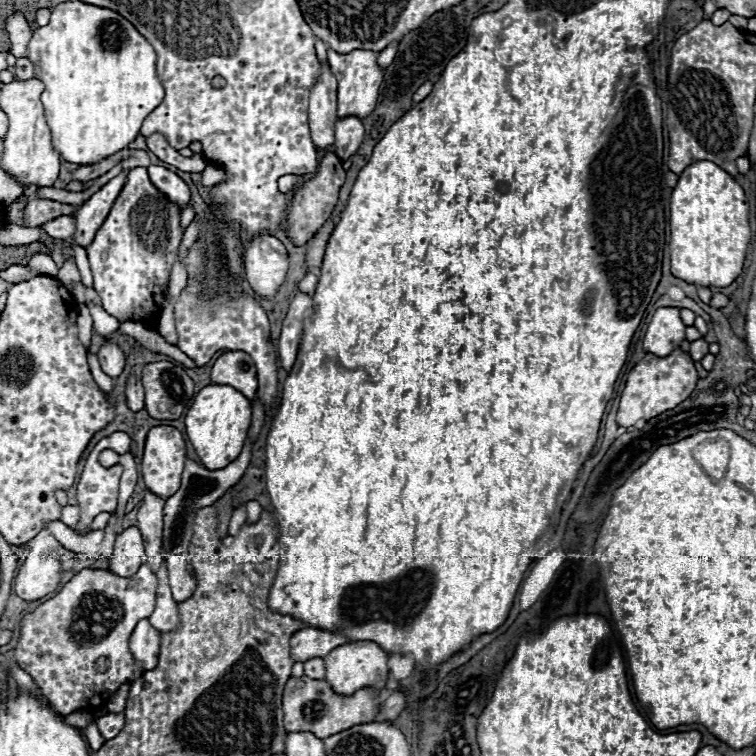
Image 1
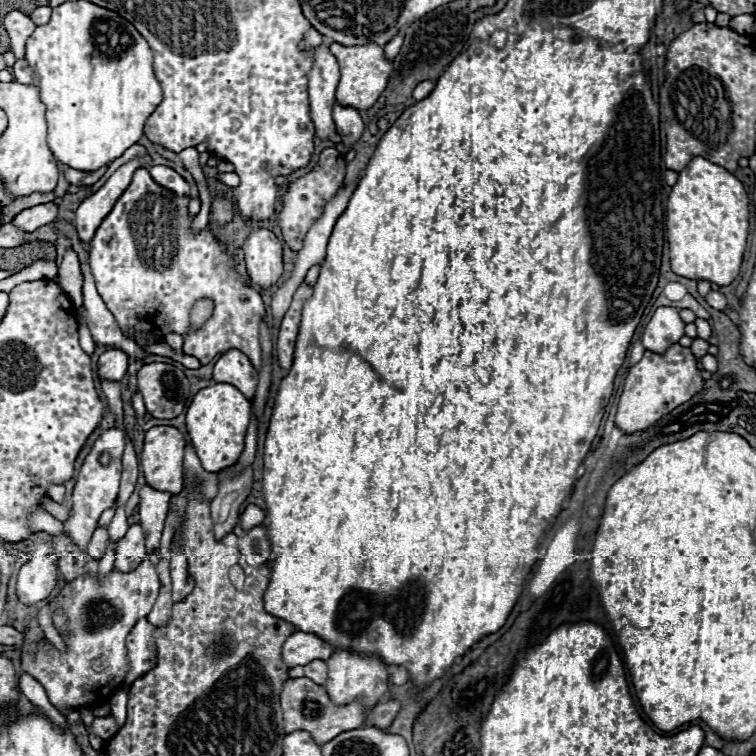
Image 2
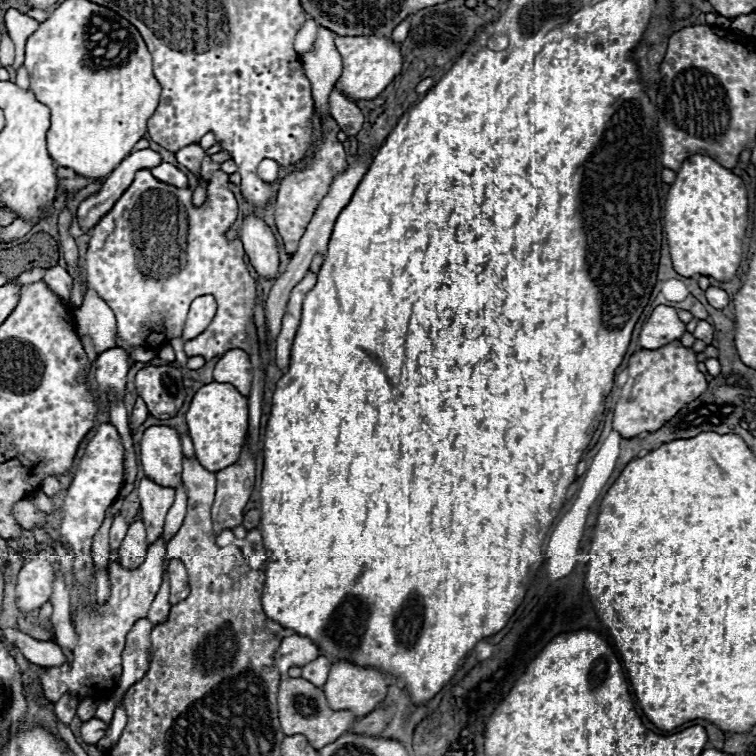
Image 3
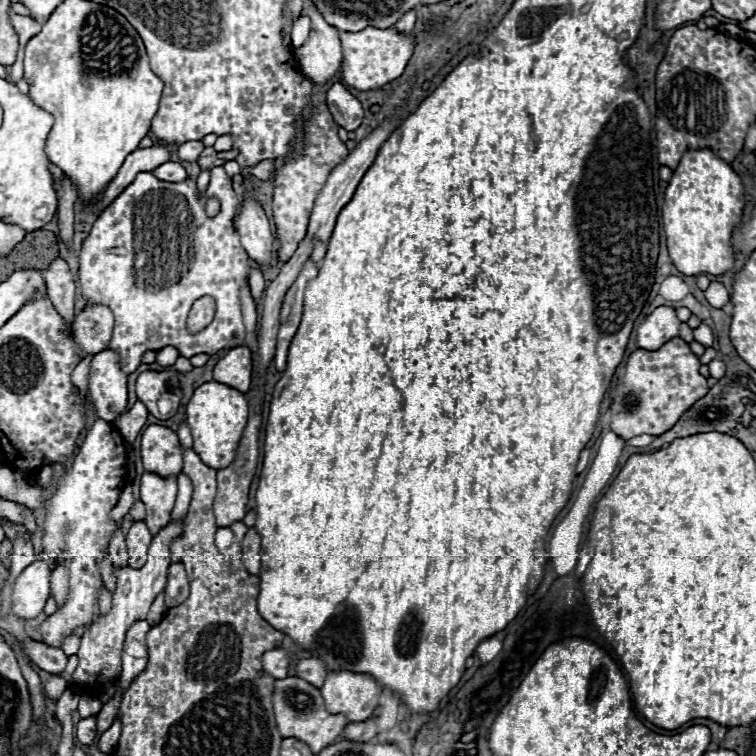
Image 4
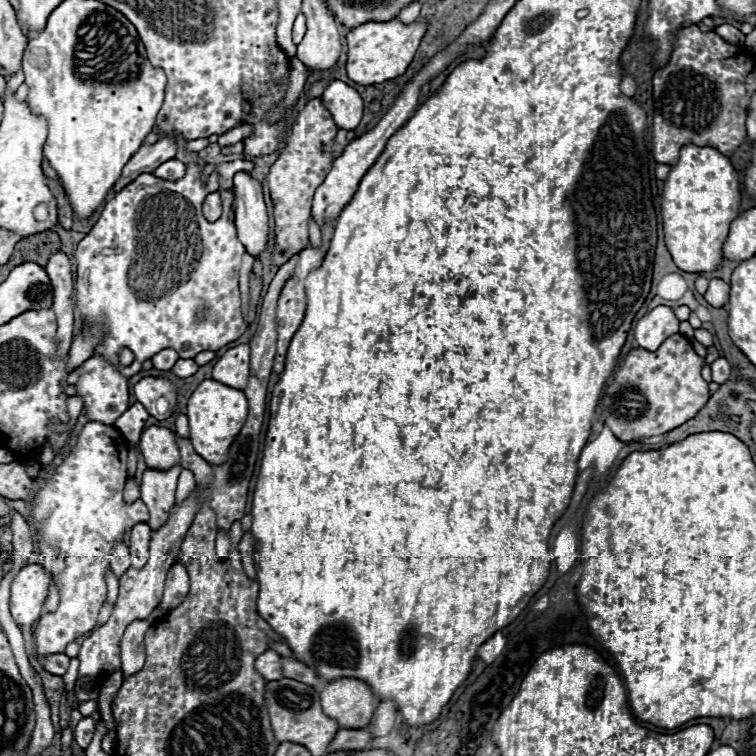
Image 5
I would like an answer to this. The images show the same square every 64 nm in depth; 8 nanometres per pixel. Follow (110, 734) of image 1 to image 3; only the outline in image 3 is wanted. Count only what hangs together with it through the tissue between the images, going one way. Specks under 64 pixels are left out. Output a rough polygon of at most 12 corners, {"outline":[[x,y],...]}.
{"outline":[[98,718],[82,724],[80,736],[96,744],[104,736],[106,724]]}

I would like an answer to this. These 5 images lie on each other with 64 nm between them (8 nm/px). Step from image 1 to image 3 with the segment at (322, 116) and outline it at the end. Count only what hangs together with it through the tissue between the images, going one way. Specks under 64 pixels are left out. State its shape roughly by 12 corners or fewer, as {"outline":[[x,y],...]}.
{"outline":[[318,26],[312,48],[300,54],[318,116],[342,74],[334,32]]}

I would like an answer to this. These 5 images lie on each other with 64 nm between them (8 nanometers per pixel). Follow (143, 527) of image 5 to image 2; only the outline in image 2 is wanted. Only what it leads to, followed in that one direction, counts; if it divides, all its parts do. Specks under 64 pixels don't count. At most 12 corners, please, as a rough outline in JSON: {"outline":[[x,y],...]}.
{"outline":[[132,524],[116,544],[114,568],[132,572],[144,558],[144,530]]}

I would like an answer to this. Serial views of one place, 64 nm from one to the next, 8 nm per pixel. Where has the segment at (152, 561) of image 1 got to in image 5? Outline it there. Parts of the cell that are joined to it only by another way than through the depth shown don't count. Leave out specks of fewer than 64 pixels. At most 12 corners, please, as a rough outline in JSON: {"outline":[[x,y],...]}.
{"outline":[[180,466],[148,468],[142,500],[150,528],[160,528],[174,506]]}

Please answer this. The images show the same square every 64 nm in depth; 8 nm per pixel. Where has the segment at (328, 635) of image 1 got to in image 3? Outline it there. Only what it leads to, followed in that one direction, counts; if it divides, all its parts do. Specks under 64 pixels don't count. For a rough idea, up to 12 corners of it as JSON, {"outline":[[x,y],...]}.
{"outline":[[288,636],[274,652],[274,668],[288,668],[318,658],[318,646],[302,636]]}

